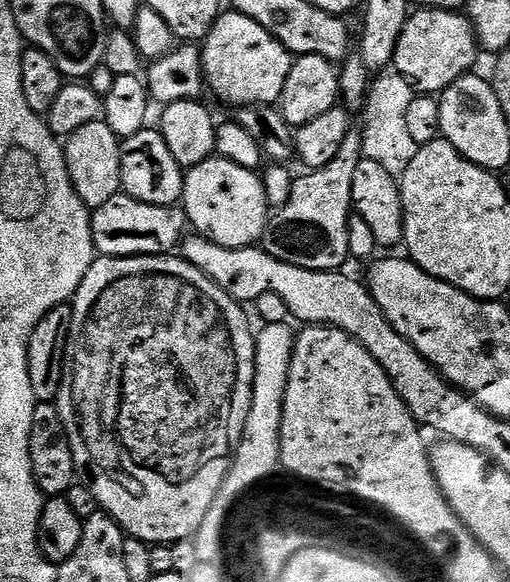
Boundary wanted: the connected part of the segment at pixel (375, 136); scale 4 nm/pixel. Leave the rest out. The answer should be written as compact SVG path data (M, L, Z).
M388 70L381 73L372 83L371 89L367 93L367 101L364 105L364 113L362 118L365 120L362 126L362 154L365 159L370 161L380 162L382 166L388 171L388 174L393 178L400 180L404 171L408 168L408 162L416 156L419 150L419 145L407 141L405 135L398 134L396 136L395 130L398 130L403 122L404 115L407 114L408 108L411 106L416 95L413 85L405 76L401 76L394 70Z

